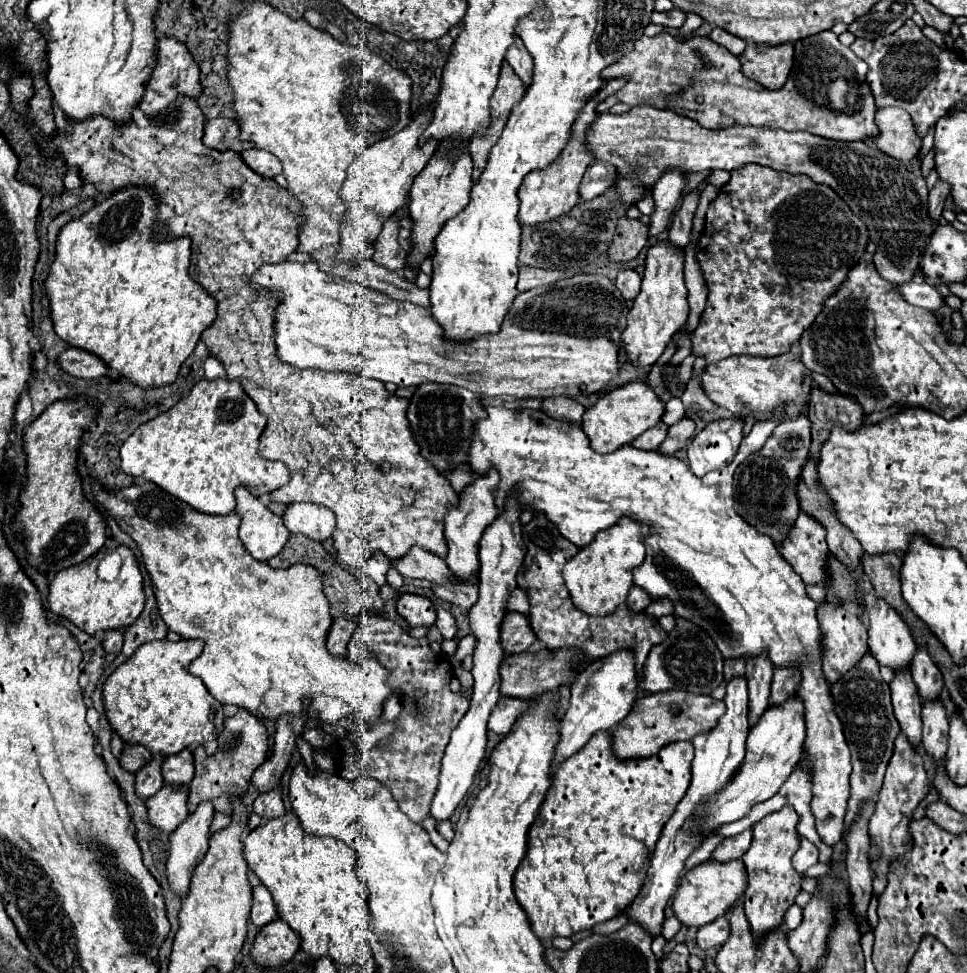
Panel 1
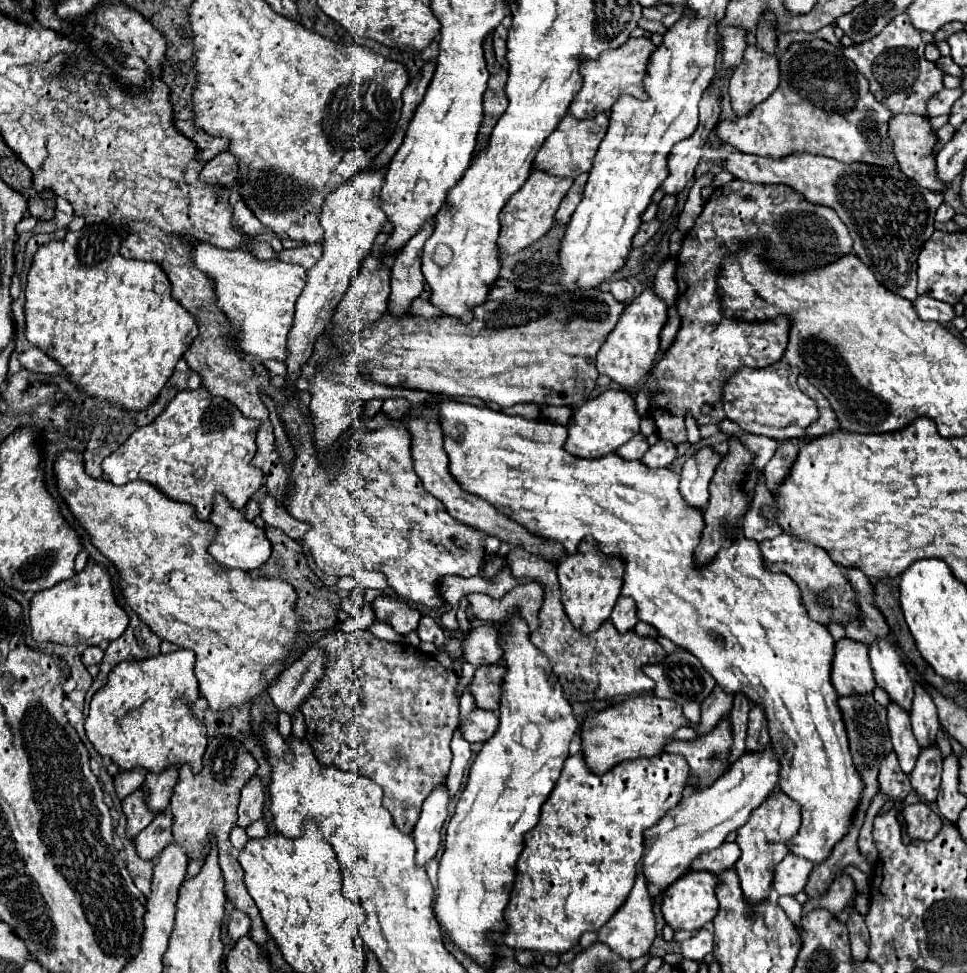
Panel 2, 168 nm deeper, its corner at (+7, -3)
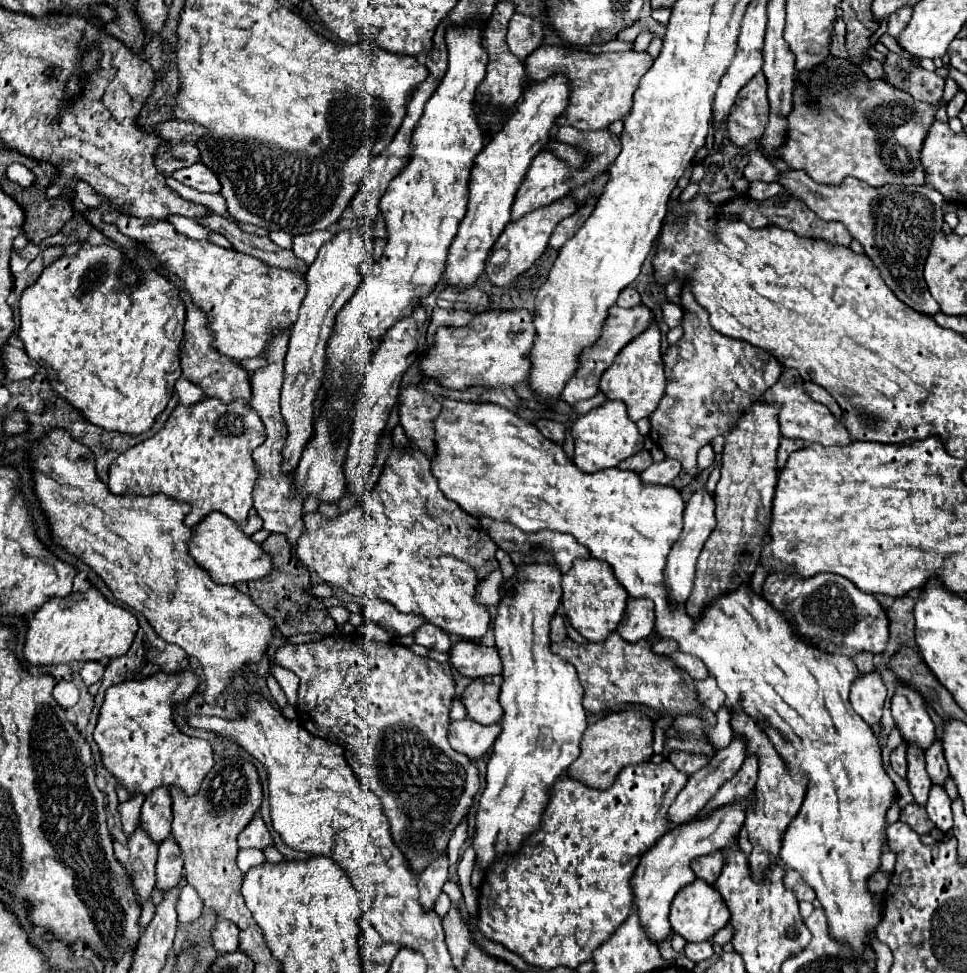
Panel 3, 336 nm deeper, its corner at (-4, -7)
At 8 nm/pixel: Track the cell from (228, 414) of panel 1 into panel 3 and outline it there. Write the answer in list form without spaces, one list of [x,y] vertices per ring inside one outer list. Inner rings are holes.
[[[205,397],[193,405],[177,405],[159,433],[145,439],[143,443],[137,443],[113,461],[109,467],[109,489],[117,495],[125,491],[139,495],[165,493],[173,499],[187,501],[191,505],[191,513],[185,517],[187,527],[197,527],[199,521],[211,511],[221,511],[233,521],[243,523],[249,517],[249,509],[253,507],[253,489],[261,477],[253,461],[253,451],[263,443],[263,439],[263,421],[243,401],[221,403],[219,399]]]

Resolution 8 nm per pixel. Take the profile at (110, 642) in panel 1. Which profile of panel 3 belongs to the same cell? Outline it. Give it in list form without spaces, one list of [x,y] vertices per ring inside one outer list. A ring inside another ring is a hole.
[[[85,663],[83,669],[81,669],[81,677],[83,677],[85,685],[89,687],[89,685],[97,683],[103,677],[103,671],[105,671],[103,663]]]

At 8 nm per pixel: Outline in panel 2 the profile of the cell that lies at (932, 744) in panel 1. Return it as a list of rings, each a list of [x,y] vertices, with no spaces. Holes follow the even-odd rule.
[[[928,747],[928,751],[922,751],[918,757],[918,763],[910,775],[912,789],[918,793],[922,803],[934,803],[938,797],[940,787],[940,775],[942,775],[942,759],[938,747]]]

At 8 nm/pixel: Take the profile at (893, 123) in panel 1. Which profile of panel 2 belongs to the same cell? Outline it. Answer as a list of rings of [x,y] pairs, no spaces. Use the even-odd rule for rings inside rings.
[[[894,115],[890,121],[890,139],[894,143],[894,155],[898,159],[898,167],[908,175],[908,179],[914,179],[922,187],[930,191],[940,191],[944,193],[948,187],[936,177],[936,155],[934,147],[938,143],[936,131],[930,127],[928,117],[920,115]]]

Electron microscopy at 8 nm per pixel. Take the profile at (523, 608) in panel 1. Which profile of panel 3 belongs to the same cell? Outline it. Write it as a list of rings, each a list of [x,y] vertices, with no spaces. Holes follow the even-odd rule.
[[[555,613],[551,619],[551,641],[563,641],[565,637],[567,637],[567,631],[563,625],[563,617],[559,613]]]

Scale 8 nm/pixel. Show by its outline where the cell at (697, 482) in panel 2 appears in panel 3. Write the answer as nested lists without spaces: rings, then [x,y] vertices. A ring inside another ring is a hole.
[[[701,487],[697,489],[691,499],[687,501],[685,505],[685,527],[683,527],[683,533],[679,537],[679,541],[673,545],[669,557],[667,557],[667,589],[669,589],[669,595],[675,603],[685,603],[689,593],[691,593],[691,587],[693,587],[693,577],[695,577],[695,565],[697,565],[697,557],[705,545],[705,541],[709,539],[711,531],[715,529],[715,501],[713,501],[713,495]]]

